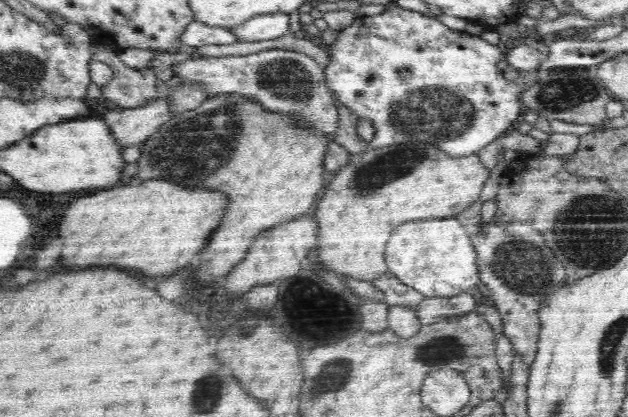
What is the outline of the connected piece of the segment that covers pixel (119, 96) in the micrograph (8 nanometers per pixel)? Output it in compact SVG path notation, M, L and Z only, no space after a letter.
M96 46L92 58L108 63L113 70L114 78L106 86L101 87L102 96L118 107L136 108L150 100L158 100L158 80L153 69L133 70L126 66L119 57L119 52Z

